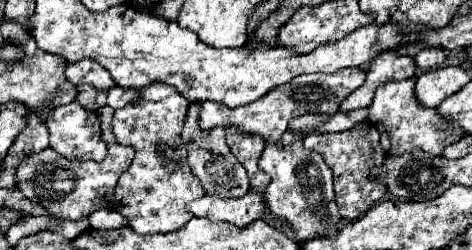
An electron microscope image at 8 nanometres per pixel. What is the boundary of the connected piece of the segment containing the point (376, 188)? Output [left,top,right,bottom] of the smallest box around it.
[303,122,387,220]

